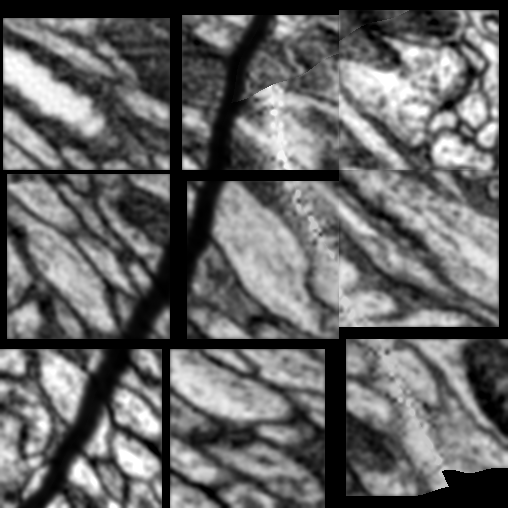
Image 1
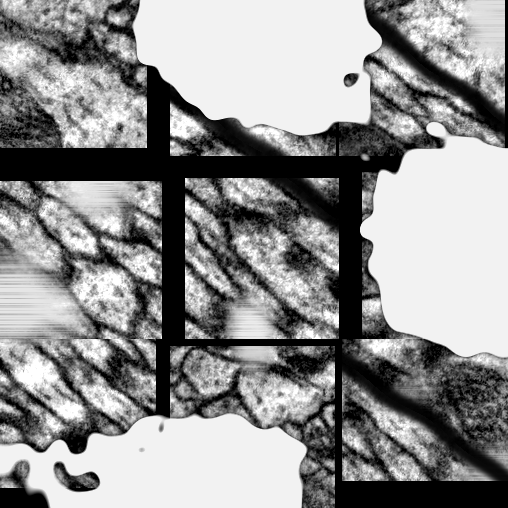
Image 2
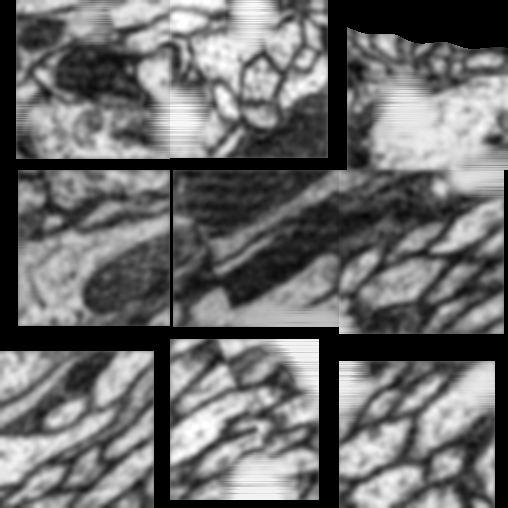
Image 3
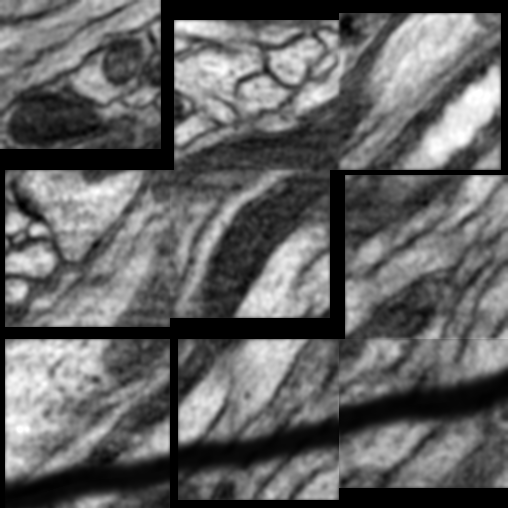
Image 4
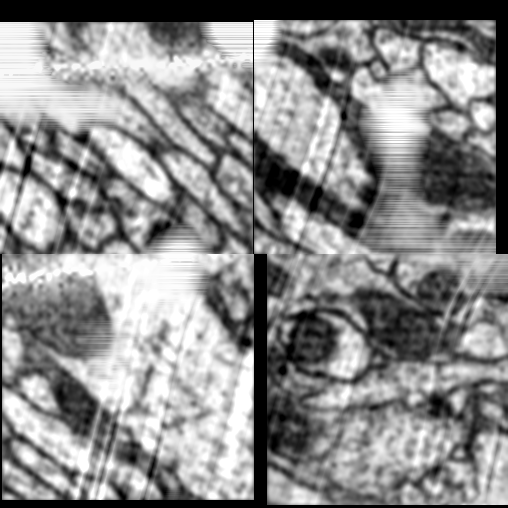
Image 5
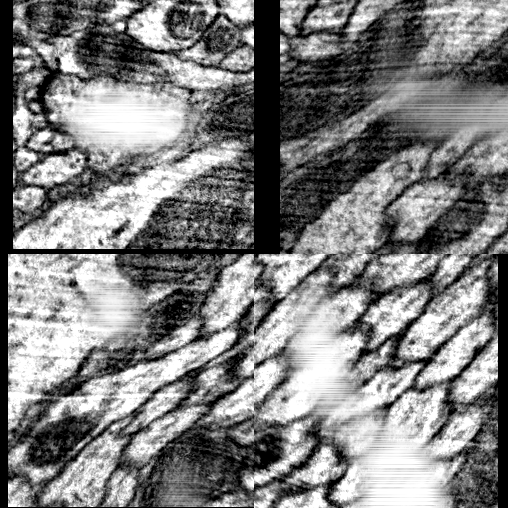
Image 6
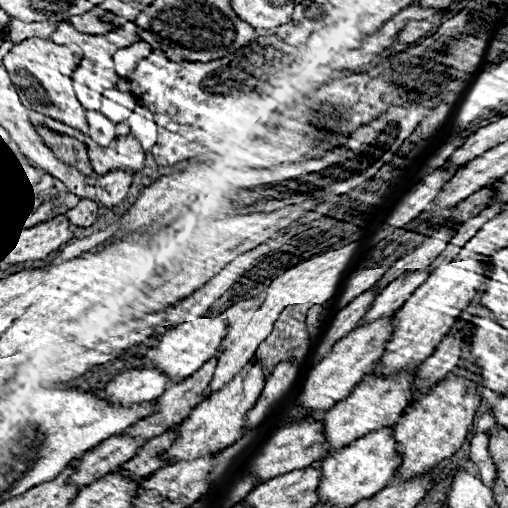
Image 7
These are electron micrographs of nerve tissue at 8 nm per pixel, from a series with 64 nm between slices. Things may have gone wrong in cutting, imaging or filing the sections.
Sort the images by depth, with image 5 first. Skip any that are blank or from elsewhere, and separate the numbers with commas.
5, 2, 6, 3, 4, 1, 7

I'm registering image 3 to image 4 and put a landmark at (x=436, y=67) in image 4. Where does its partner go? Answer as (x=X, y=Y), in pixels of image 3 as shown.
(x=458, y=152)

